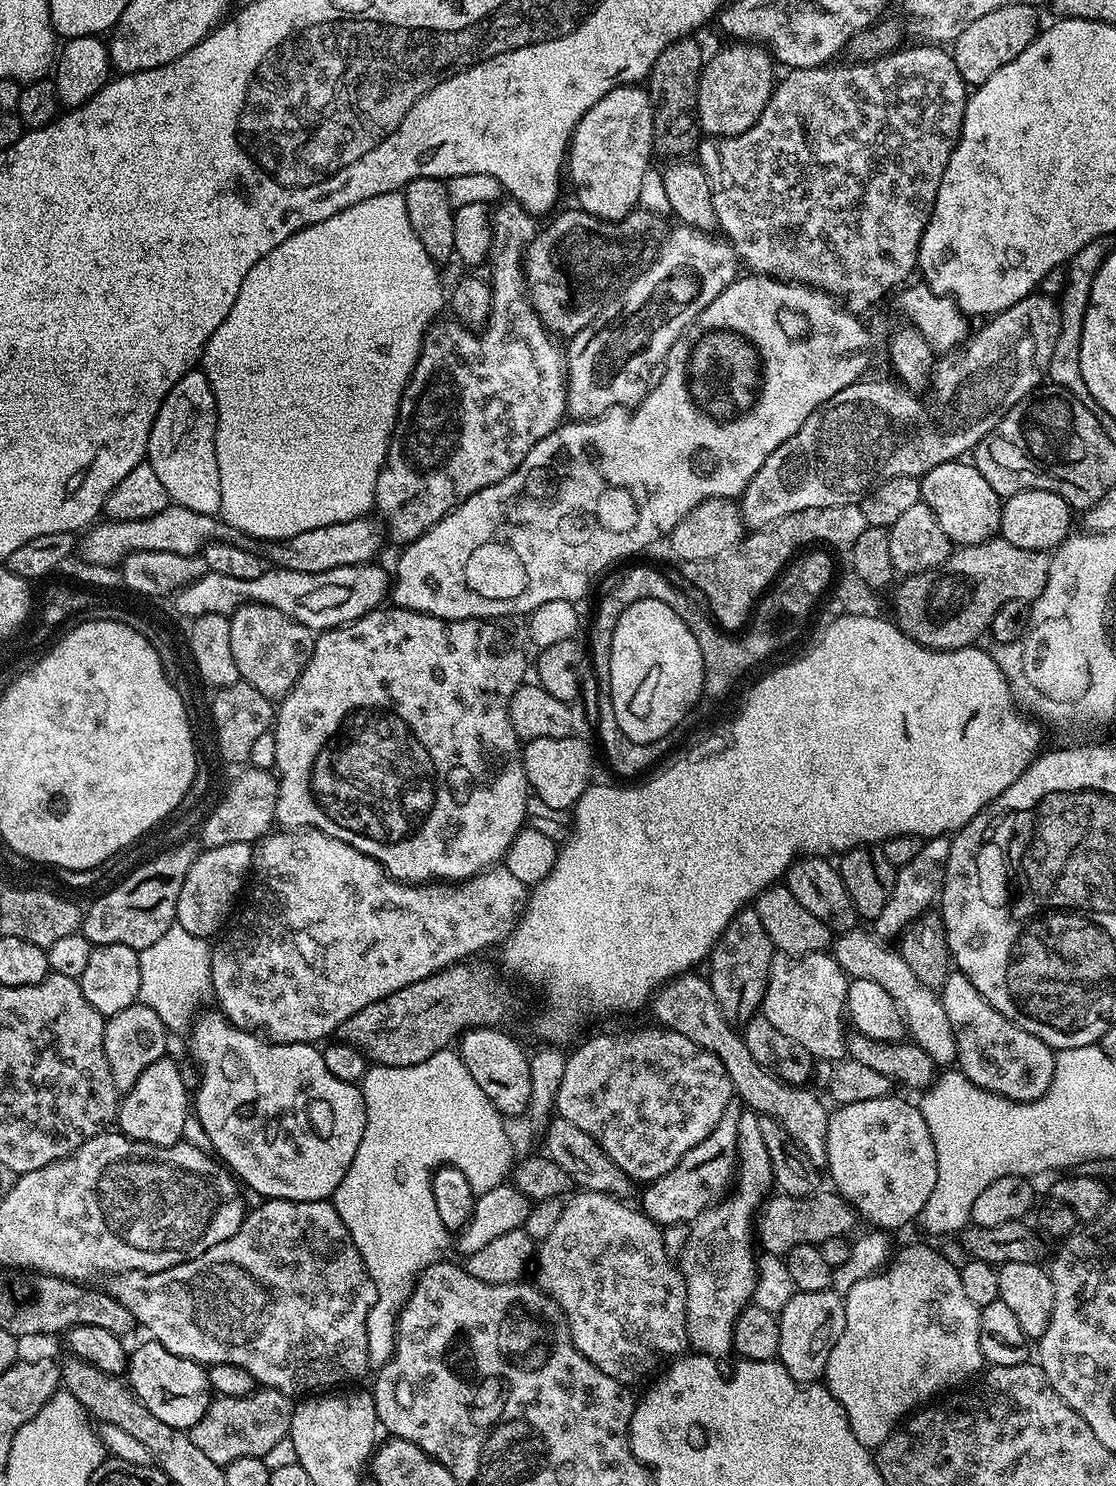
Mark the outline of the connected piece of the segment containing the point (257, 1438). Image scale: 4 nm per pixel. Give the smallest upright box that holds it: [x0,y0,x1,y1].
[190,1387,293,1466]

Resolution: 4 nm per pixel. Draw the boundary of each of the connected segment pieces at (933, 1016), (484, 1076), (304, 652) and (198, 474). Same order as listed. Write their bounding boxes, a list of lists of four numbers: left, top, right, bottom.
[[834,926,957,1066],[458,1026,530,1118],[229,604,315,700],[146,370,222,514]]

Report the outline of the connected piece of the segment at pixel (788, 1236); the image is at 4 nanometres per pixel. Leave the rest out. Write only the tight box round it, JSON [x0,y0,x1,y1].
[754,1190,858,1257]

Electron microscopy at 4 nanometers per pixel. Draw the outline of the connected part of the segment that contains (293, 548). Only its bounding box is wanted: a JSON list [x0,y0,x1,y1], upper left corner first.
[271,518,386,574]

